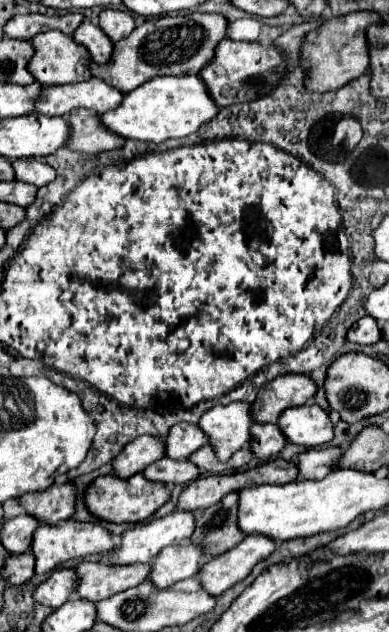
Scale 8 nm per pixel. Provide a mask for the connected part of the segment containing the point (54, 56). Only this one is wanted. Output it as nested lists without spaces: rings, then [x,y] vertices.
[[[50,30],[32,38],[34,56],[28,62],[28,72],[40,80],[78,80],[90,78],[90,56],[72,36]]]

